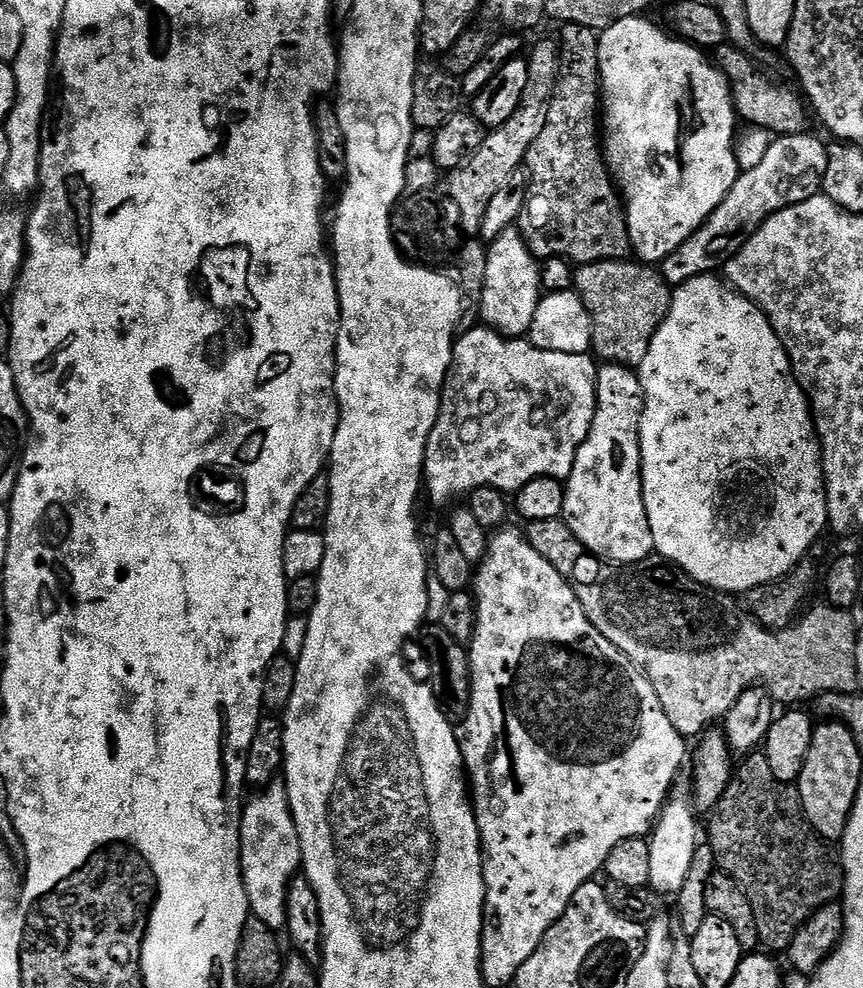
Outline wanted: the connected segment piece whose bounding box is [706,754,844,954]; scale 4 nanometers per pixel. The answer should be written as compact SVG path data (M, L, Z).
M752 754L747 757L748 760L744 765L735 769L734 775L728 788L722 794L722 798L717 802L714 811L711 813L712 821L708 824L707 843L712 845L714 854L716 855L716 863L719 871L726 872L733 876L734 879L742 886L742 890L746 894L746 898L750 898L750 906L754 910L754 922L758 922L758 934L760 935L760 943L769 953L780 954L787 953L788 947L792 939L800 933L800 929L816 915L820 909L825 908L827 904L835 904L843 897L844 894L844 870L839 859L836 860L828 853L829 845L818 835L812 828L812 824L808 821L808 815L804 812L802 806L802 798L800 790L796 784L787 784L786 782L778 782L778 778L774 778L774 773L770 771L770 762L766 762L763 754Z

